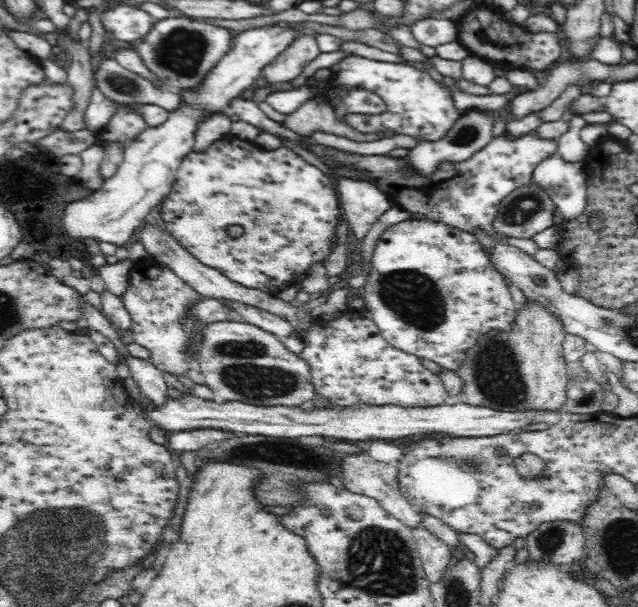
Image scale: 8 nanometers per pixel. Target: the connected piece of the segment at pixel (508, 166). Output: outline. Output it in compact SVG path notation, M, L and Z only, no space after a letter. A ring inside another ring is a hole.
M500 137L500 139L493 139L492 143L489 143L488 146L485 147L485 149L482 149L480 153L474 154L472 158L469 159L468 162L460 162L460 163L444 163L436 169L437 173L434 173L430 178L420 178L420 174L413 175L412 178L406 178L404 177L404 169L408 167L408 159L406 157L402 159L391 159L388 157L388 155L384 156L376 156L376 157L366 157L361 155L356 155L355 157L352 157L352 155L346 155L342 154L341 151L332 149L332 147L306 147L306 149L309 149L309 151L314 152L318 157L329 157L330 160L337 161L337 163L340 164L352 164L353 168L361 169L362 172L365 173L365 177L369 177L368 183L373 183L374 185L378 185L384 193L388 194L388 196L392 196L392 201L394 205L397 207L403 208L405 210L408 210L410 212L413 212L414 215L416 213L420 213L422 215L426 215L426 218L428 220L432 221L442 221L443 223L446 223L447 225L460 228L461 230L472 232L476 228L482 228L486 231L489 231L492 235L497 236L502 243L505 243L507 241L506 237L499 237L497 233L494 232L494 228L492 226L492 223L495 221L495 217L497 215L497 211L499 209L499 204L501 201L510 193L513 193L516 189L528 186L531 183L531 178L533 173L535 172L536 165L539 165L542 161L544 161L544 157L550 157L552 153L557 152L557 143L554 141L546 141L543 138L538 137L524 137L524 139L520 139L520 141L512 141L510 137Z

